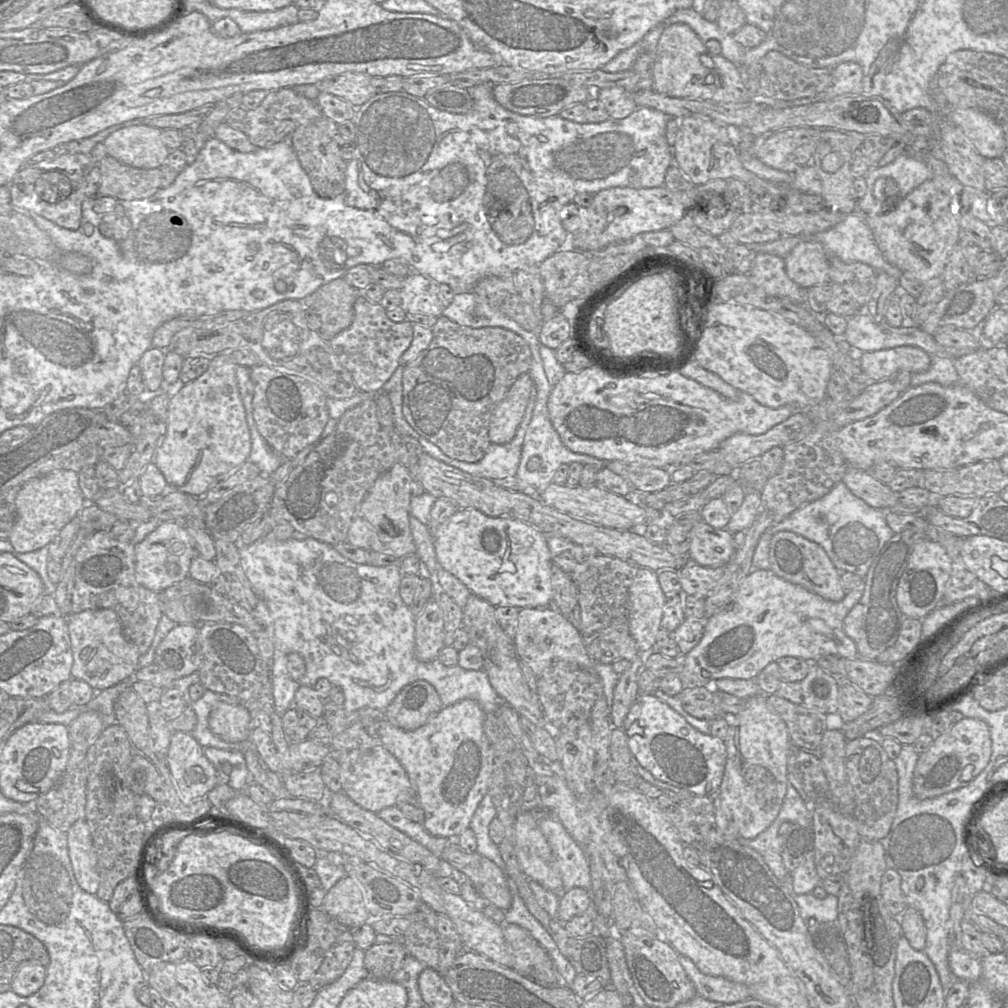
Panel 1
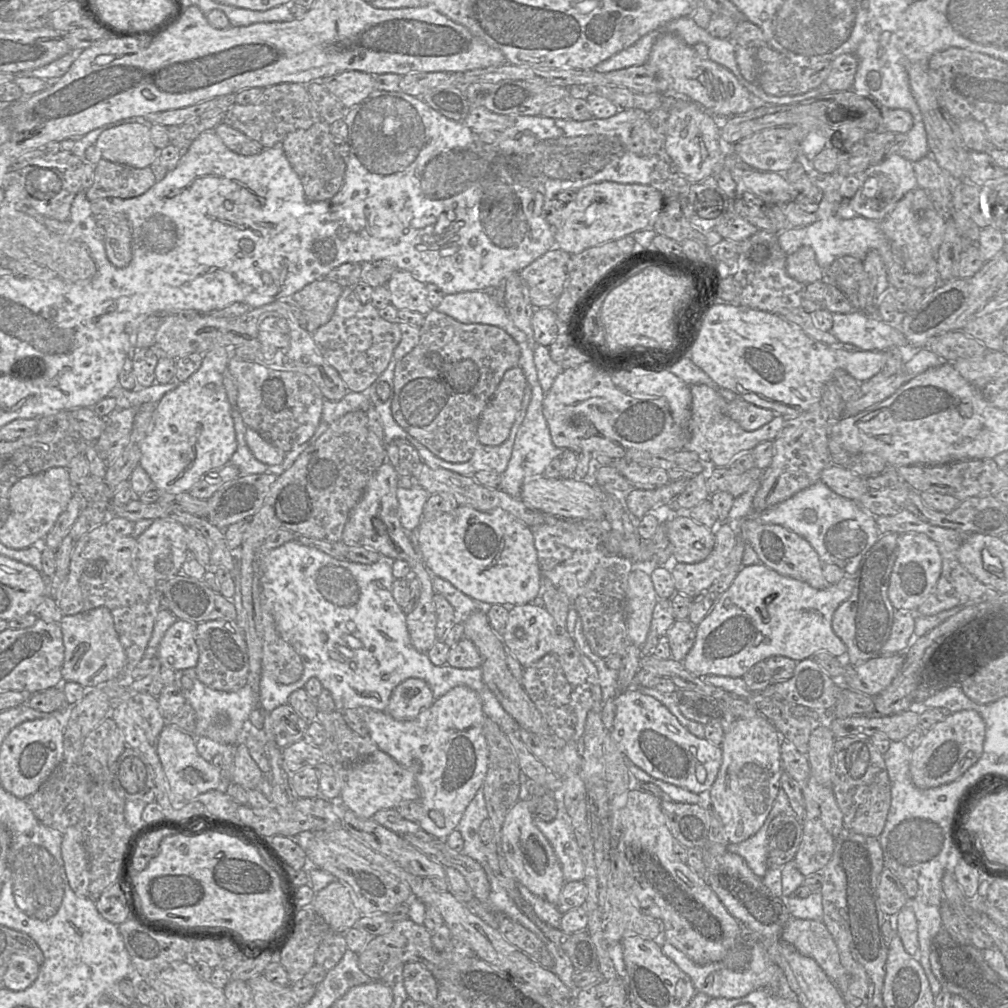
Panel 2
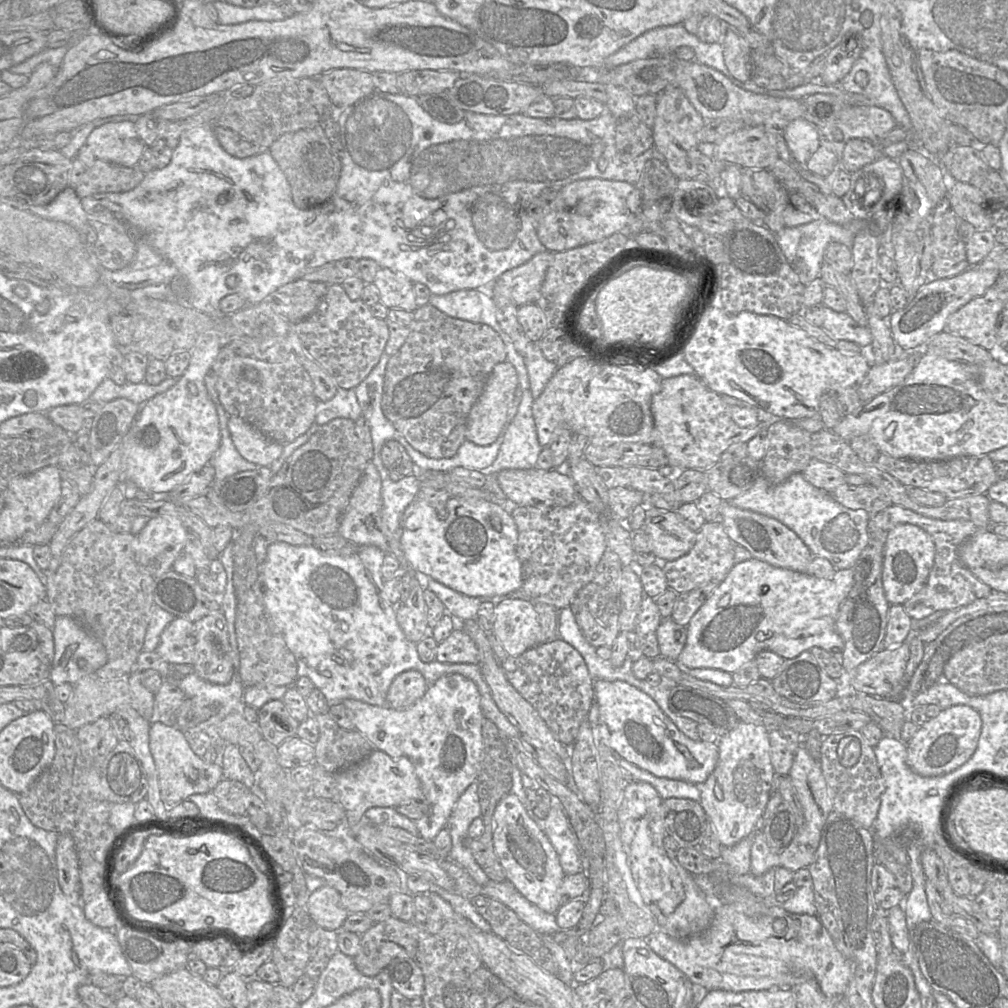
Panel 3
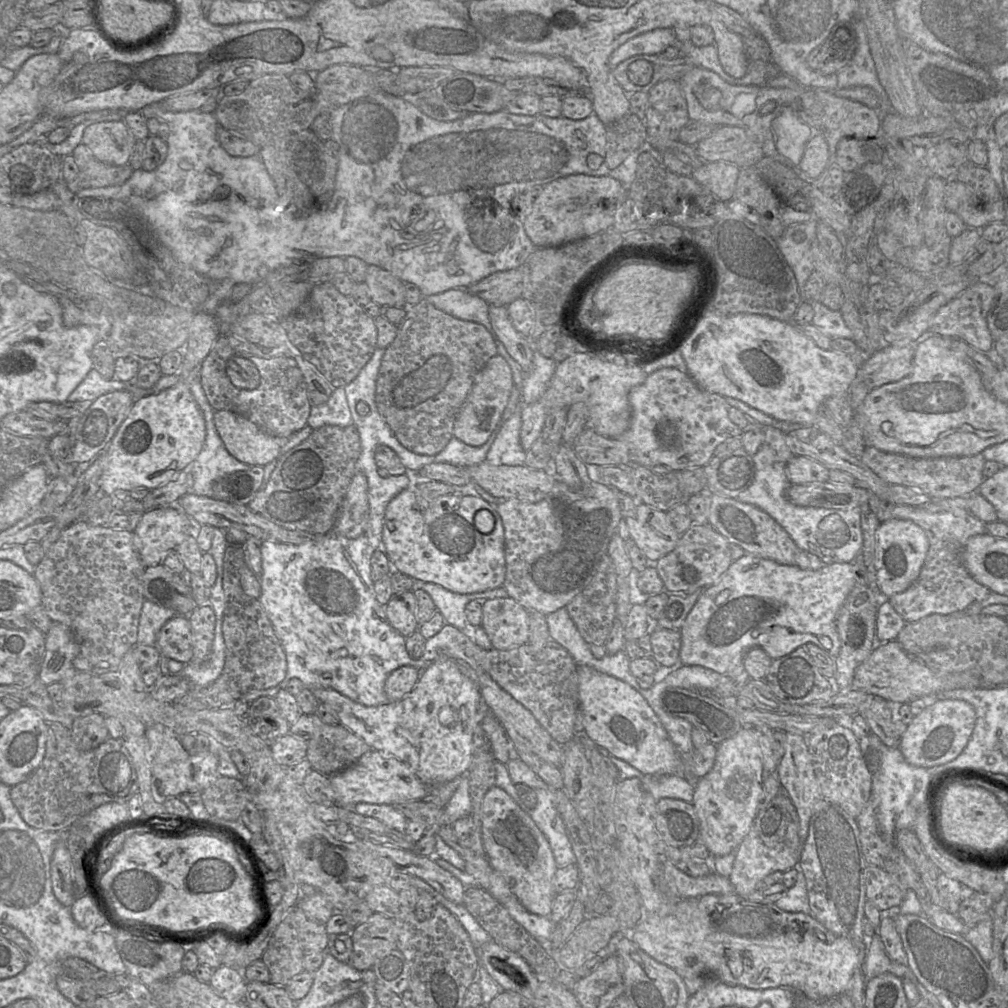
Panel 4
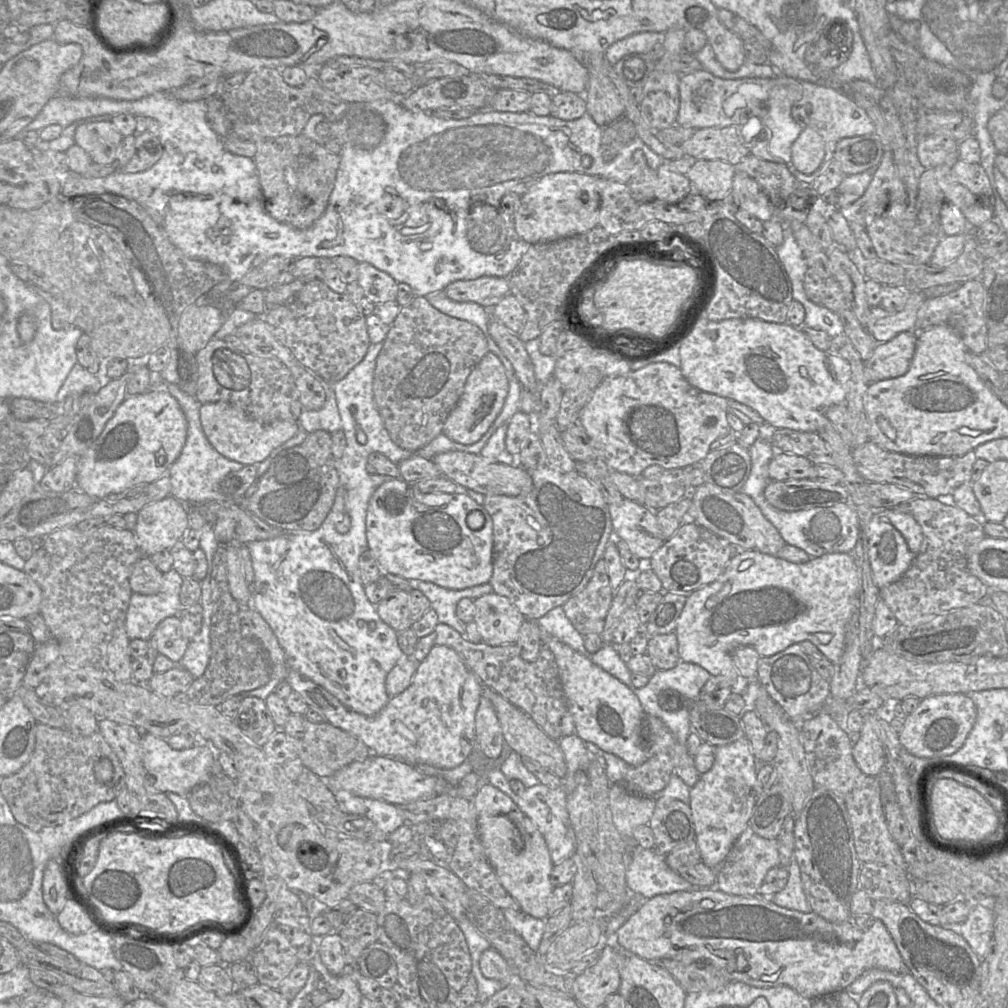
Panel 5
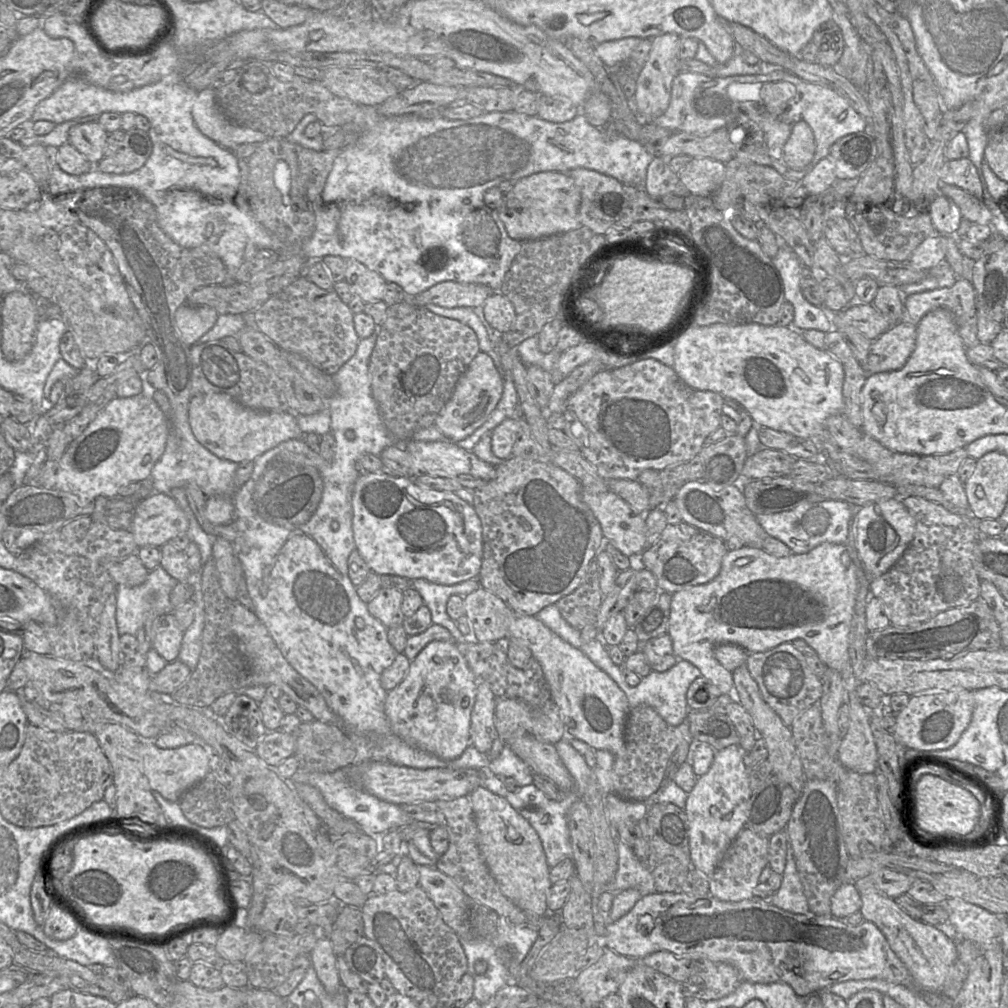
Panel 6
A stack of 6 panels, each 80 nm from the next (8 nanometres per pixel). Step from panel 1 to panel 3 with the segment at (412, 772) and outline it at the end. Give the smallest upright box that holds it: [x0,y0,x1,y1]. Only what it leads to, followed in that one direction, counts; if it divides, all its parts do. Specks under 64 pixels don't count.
[342,673,484,840]

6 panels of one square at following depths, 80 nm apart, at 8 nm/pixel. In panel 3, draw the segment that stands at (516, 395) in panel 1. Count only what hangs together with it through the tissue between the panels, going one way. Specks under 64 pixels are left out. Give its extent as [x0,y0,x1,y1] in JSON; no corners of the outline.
[466,361,519,446]

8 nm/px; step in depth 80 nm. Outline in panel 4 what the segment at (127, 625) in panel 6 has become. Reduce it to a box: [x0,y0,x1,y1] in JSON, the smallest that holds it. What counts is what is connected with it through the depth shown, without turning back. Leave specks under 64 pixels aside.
[138,600,177,646]

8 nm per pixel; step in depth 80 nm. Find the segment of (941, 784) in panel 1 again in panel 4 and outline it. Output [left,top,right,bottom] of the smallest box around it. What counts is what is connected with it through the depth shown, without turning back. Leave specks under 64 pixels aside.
[899,699,976,768]

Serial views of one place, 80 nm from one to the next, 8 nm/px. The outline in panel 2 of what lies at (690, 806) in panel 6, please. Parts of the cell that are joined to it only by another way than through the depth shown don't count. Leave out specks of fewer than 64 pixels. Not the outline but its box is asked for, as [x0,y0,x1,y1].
[709,715,781,844]

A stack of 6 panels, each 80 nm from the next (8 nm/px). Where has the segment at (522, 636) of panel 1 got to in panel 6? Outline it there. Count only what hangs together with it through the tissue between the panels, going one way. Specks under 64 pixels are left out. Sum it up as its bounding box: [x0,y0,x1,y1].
[463,587,515,642]

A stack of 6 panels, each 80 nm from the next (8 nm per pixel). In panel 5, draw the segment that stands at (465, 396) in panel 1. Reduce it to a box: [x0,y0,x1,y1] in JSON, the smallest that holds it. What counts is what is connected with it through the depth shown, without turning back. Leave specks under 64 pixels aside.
[373,296,488,453]

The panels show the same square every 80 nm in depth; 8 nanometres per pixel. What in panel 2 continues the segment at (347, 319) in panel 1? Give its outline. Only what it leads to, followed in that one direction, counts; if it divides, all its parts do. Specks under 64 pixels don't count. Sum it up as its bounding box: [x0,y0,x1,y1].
[291,279,343,333]

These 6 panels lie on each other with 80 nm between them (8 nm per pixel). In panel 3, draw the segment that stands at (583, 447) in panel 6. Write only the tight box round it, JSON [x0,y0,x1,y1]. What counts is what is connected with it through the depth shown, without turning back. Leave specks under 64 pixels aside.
[651,374,773,471]

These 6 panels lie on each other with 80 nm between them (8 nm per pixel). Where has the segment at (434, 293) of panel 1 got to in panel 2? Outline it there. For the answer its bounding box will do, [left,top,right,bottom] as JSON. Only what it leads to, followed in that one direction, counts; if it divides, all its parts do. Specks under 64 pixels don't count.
[385,270,434,315]

